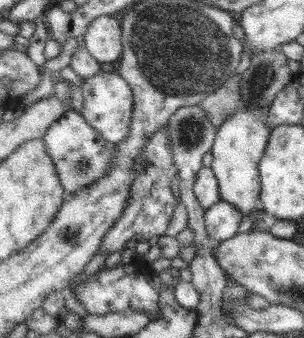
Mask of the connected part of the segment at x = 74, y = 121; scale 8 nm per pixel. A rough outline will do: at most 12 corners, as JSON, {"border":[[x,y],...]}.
{"border":[[74,110],[41,137],[63,201],[106,175],[116,144]]}

